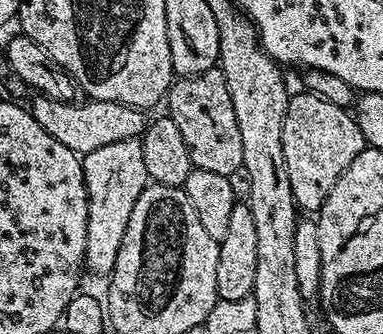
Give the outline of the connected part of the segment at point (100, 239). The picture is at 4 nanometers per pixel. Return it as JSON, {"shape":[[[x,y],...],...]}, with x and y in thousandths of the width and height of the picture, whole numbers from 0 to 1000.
{"shape":[[[366,419],[279,428],[258,452],[238,452],[211,470],[217,524],[227,548],[232,641],[227,644],[227,740],[222,793],[243,817],[292,820],[321,704],[332,692],[332,656],[352,632],[363,584],[392,551],[384,500],[373,500],[373,452]]]}

